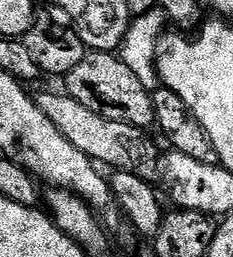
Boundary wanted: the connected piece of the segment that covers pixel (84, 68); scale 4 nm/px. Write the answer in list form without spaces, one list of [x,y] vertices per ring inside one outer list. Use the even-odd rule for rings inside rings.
[[[89,51],[71,69],[69,75],[64,76],[64,90],[74,99],[79,101],[79,105],[87,105],[91,113],[99,113],[99,117],[107,117],[111,121],[123,121],[127,125],[135,125],[142,129],[149,129],[155,123],[155,109],[153,108],[153,96],[127,69],[127,65],[121,60],[120,54],[112,51]]]

